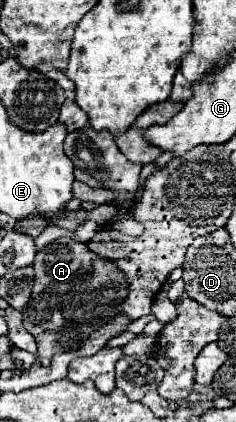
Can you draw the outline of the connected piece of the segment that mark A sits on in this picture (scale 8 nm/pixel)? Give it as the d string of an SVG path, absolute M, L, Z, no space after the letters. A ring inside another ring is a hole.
M60 237L54 243L46 245L42 251L38 251L32 267L36 271L34 289L28 305L22 309L22 321L26 331L32 333L38 343L38 359L42 365L48 365L54 353L78 349L88 339L90 333L94 333L98 327L102 327L116 315L116 311L120 309L120 303L128 295L128 281L116 269L116 265L112 261L100 259L96 253L88 251L86 245L70 237Z

